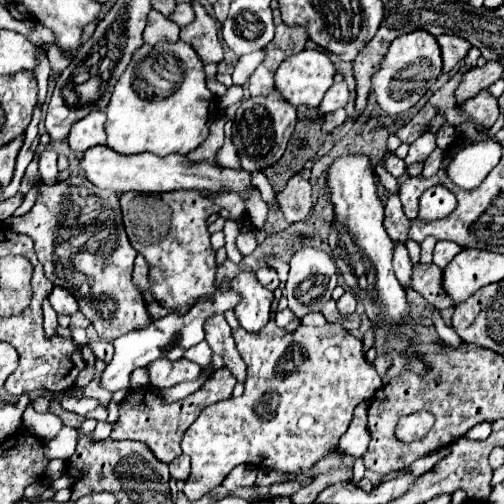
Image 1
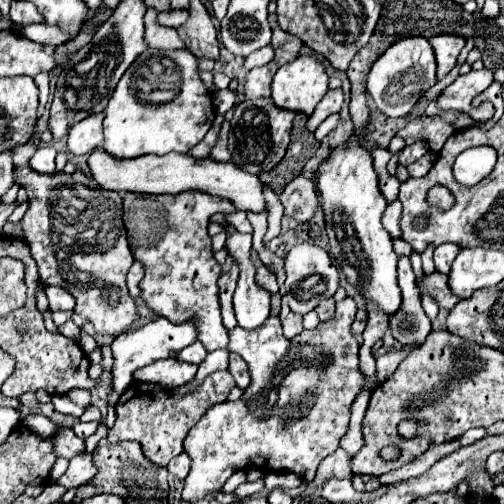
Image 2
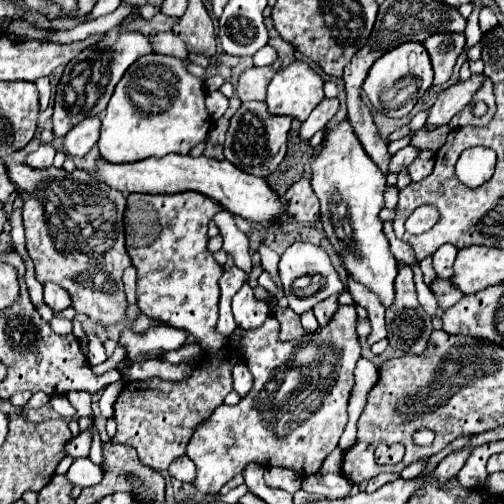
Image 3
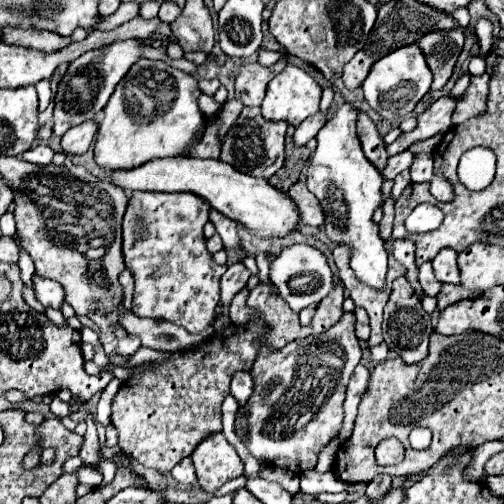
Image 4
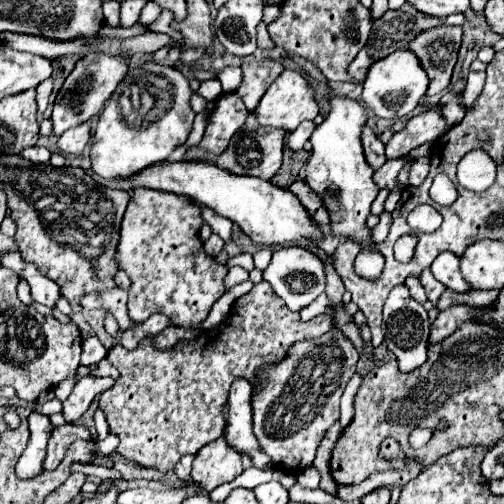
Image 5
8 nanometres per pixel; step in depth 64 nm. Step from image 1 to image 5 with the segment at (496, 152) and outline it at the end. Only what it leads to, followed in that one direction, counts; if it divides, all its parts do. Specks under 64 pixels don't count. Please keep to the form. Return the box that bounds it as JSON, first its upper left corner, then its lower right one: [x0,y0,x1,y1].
[458,150,494,192]

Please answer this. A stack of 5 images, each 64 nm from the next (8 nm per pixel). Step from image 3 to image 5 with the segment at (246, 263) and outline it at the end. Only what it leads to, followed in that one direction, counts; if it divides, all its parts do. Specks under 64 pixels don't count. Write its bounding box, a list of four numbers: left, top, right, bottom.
[200,206,232,240]

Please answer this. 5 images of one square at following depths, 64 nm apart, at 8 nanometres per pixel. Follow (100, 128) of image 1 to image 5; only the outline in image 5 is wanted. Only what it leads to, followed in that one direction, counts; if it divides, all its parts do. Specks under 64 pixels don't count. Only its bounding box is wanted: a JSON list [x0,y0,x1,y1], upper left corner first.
[58,122,90,154]

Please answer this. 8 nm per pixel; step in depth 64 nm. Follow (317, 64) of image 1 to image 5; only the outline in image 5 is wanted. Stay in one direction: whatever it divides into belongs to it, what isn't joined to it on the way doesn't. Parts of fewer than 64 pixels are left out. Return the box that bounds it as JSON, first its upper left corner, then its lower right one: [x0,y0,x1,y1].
[254,70,318,132]

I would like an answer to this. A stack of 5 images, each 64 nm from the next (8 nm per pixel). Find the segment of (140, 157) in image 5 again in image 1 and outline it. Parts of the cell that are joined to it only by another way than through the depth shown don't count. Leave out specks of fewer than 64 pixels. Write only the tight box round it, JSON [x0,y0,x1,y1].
[106,40,218,156]

